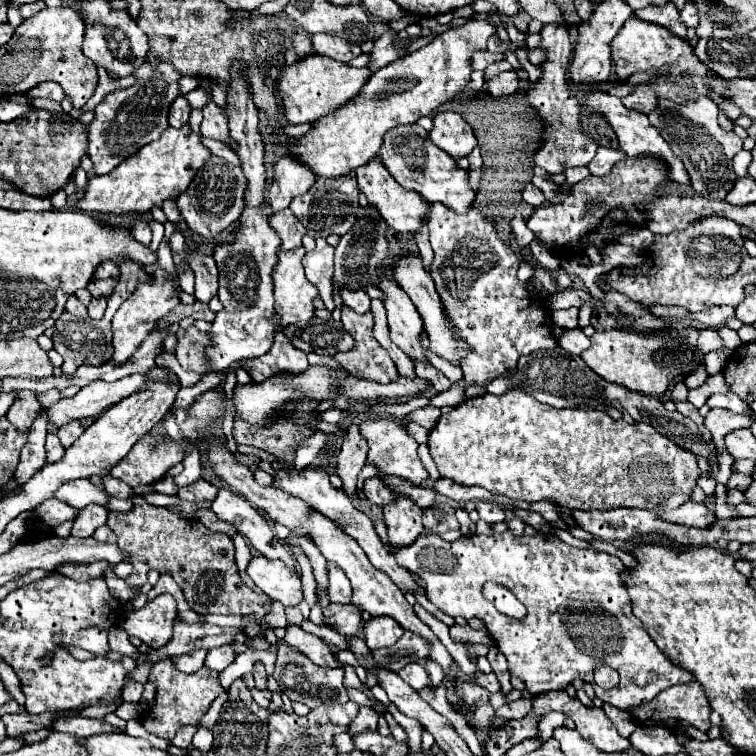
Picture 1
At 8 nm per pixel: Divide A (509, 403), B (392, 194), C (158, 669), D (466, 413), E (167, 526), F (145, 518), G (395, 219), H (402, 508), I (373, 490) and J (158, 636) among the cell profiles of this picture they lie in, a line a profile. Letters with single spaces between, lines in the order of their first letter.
A D
B G
C
E F
H
I
J

